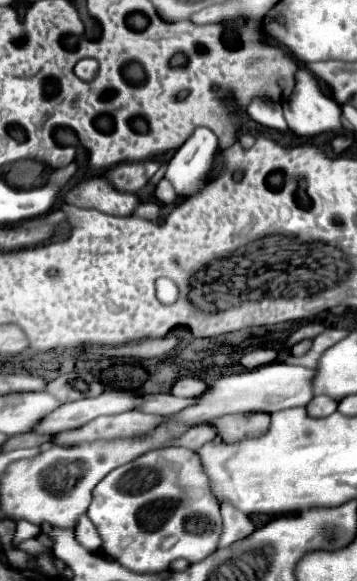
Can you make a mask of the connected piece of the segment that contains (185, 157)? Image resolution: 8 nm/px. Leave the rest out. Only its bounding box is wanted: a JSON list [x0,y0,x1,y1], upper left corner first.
[165,128,217,198]

